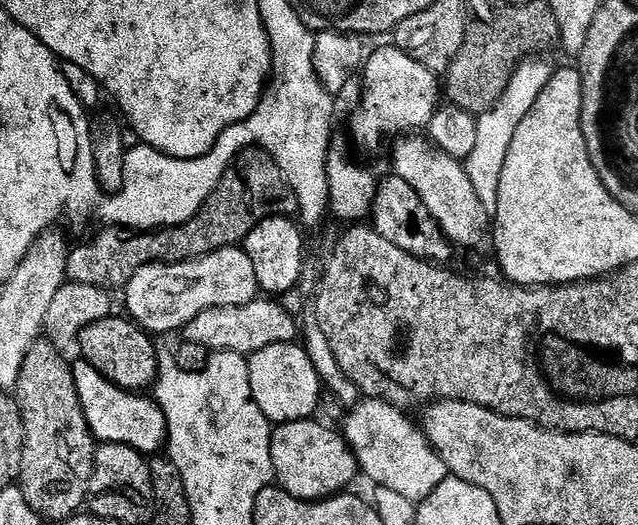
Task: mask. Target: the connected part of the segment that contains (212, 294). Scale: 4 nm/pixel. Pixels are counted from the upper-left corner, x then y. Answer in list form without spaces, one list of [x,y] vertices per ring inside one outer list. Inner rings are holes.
[[[240,245],[204,254],[190,262],[156,262],[139,268],[124,287],[128,317],[150,335],[184,331],[185,325],[207,308],[227,308],[253,302],[259,296],[255,265]]]

